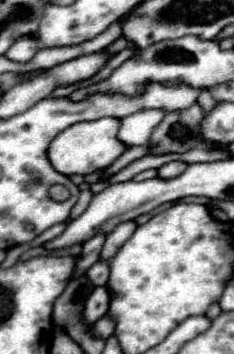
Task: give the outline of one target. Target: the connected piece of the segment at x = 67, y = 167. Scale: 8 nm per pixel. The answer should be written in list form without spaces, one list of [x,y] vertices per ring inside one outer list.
[[[99,118],[99,120],[79,122],[69,126],[49,146],[49,160],[53,168],[65,176],[71,174],[85,176],[95,170],[105,170],[127,150],[127,146],[117,138],[119,126],[121,126],[119,118]]]

